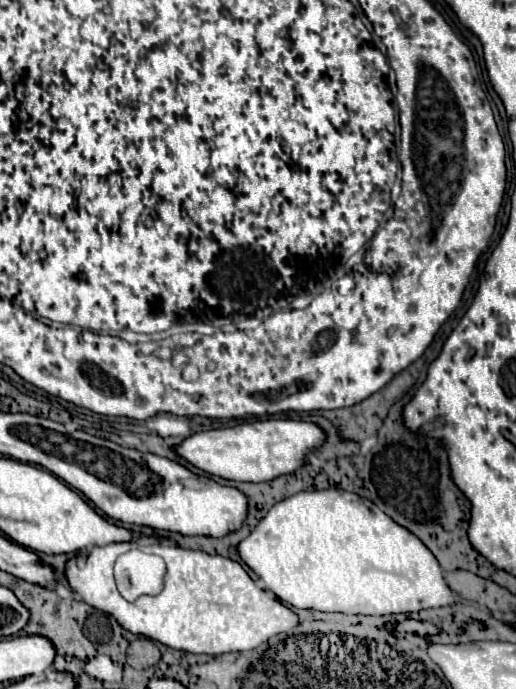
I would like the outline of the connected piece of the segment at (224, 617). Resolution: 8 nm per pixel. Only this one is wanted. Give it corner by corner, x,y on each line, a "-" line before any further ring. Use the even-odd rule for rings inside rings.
155,541
87,547
65,563
65,577
81,601
111,615
123,629
187,653
221,655
249,651
273,635
287,631
287,627
291,629
297,625
297,615
277,601
273,593
255,587
255,581
237,561
209,555
199,549
159,545
-
129,549
145,549
145,553
163,557
167,571
159,595
141,597
141,601
129,603
119,593
113,577
113,563

